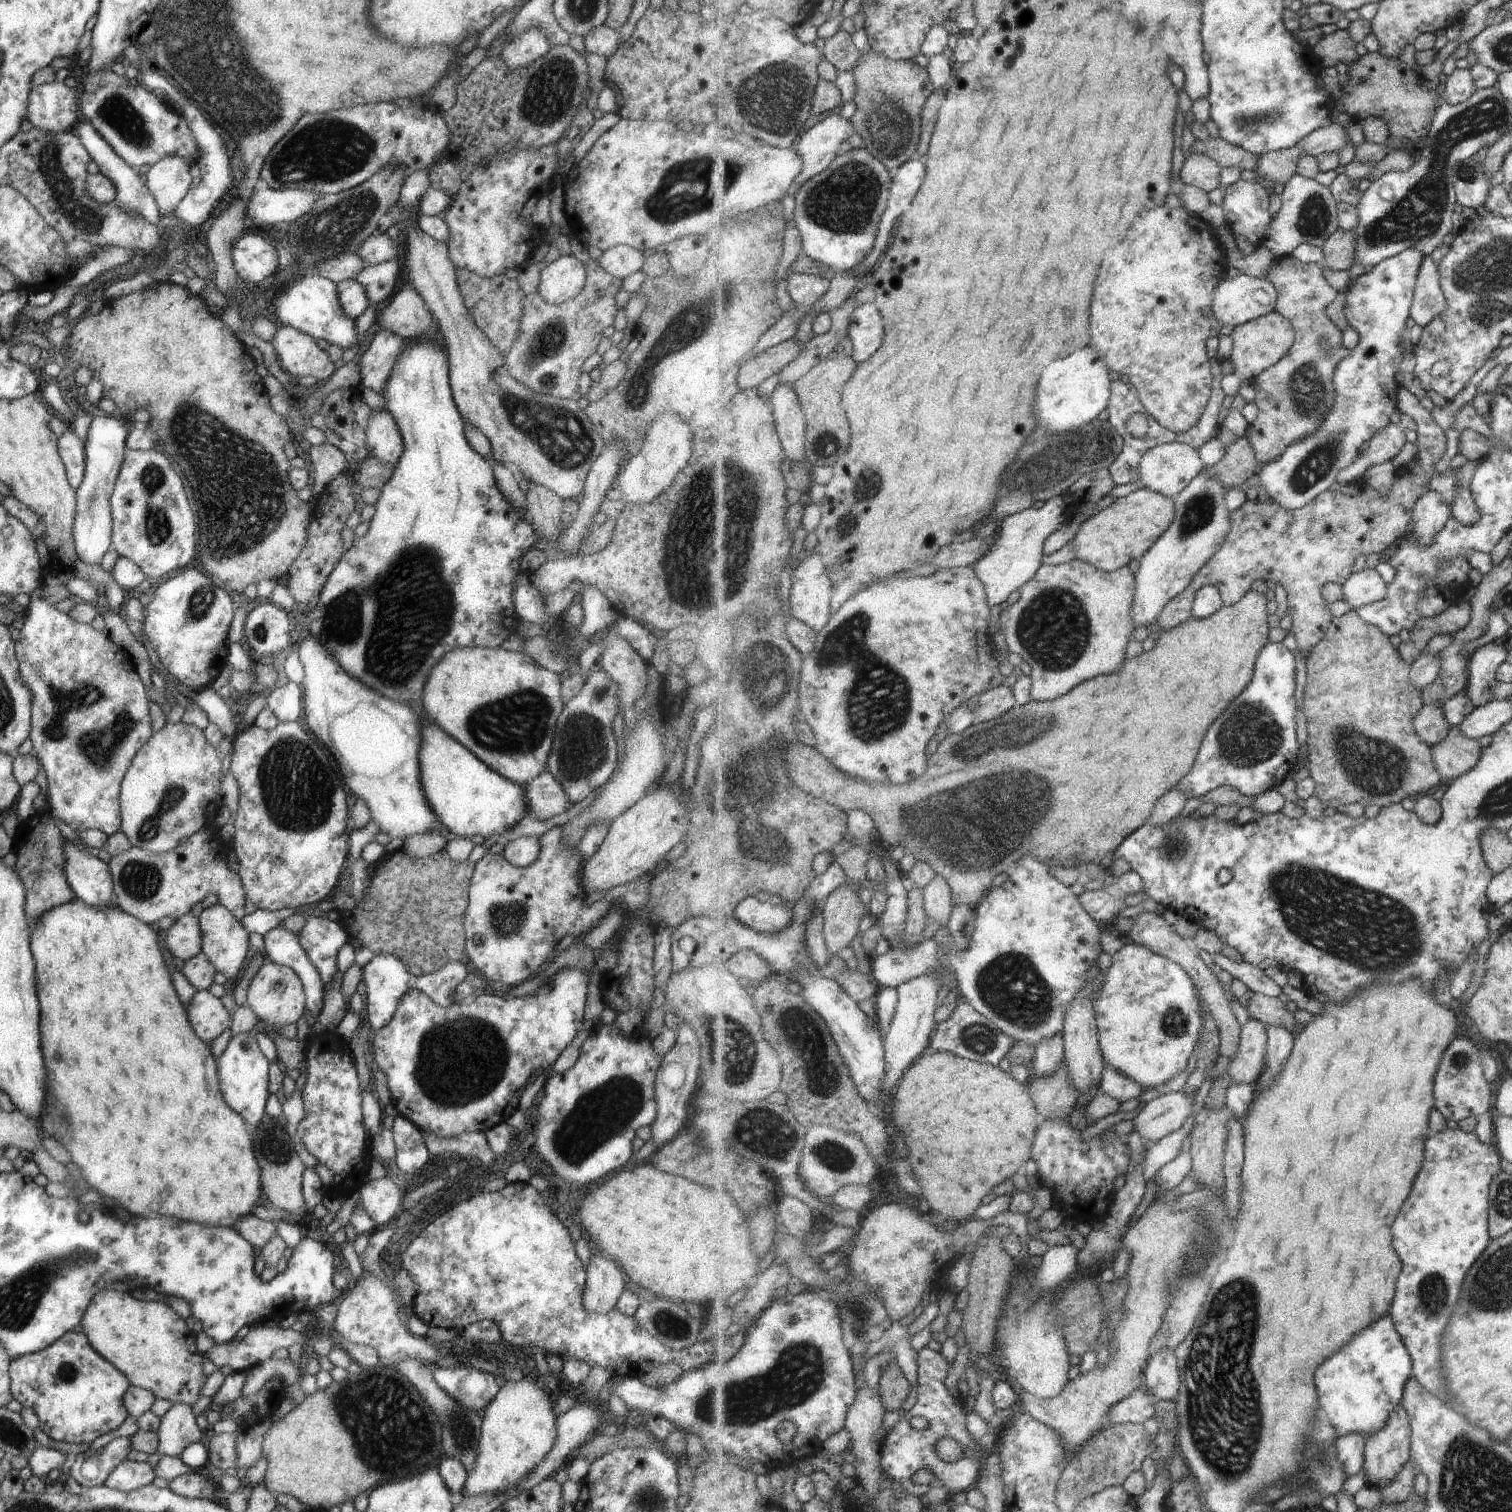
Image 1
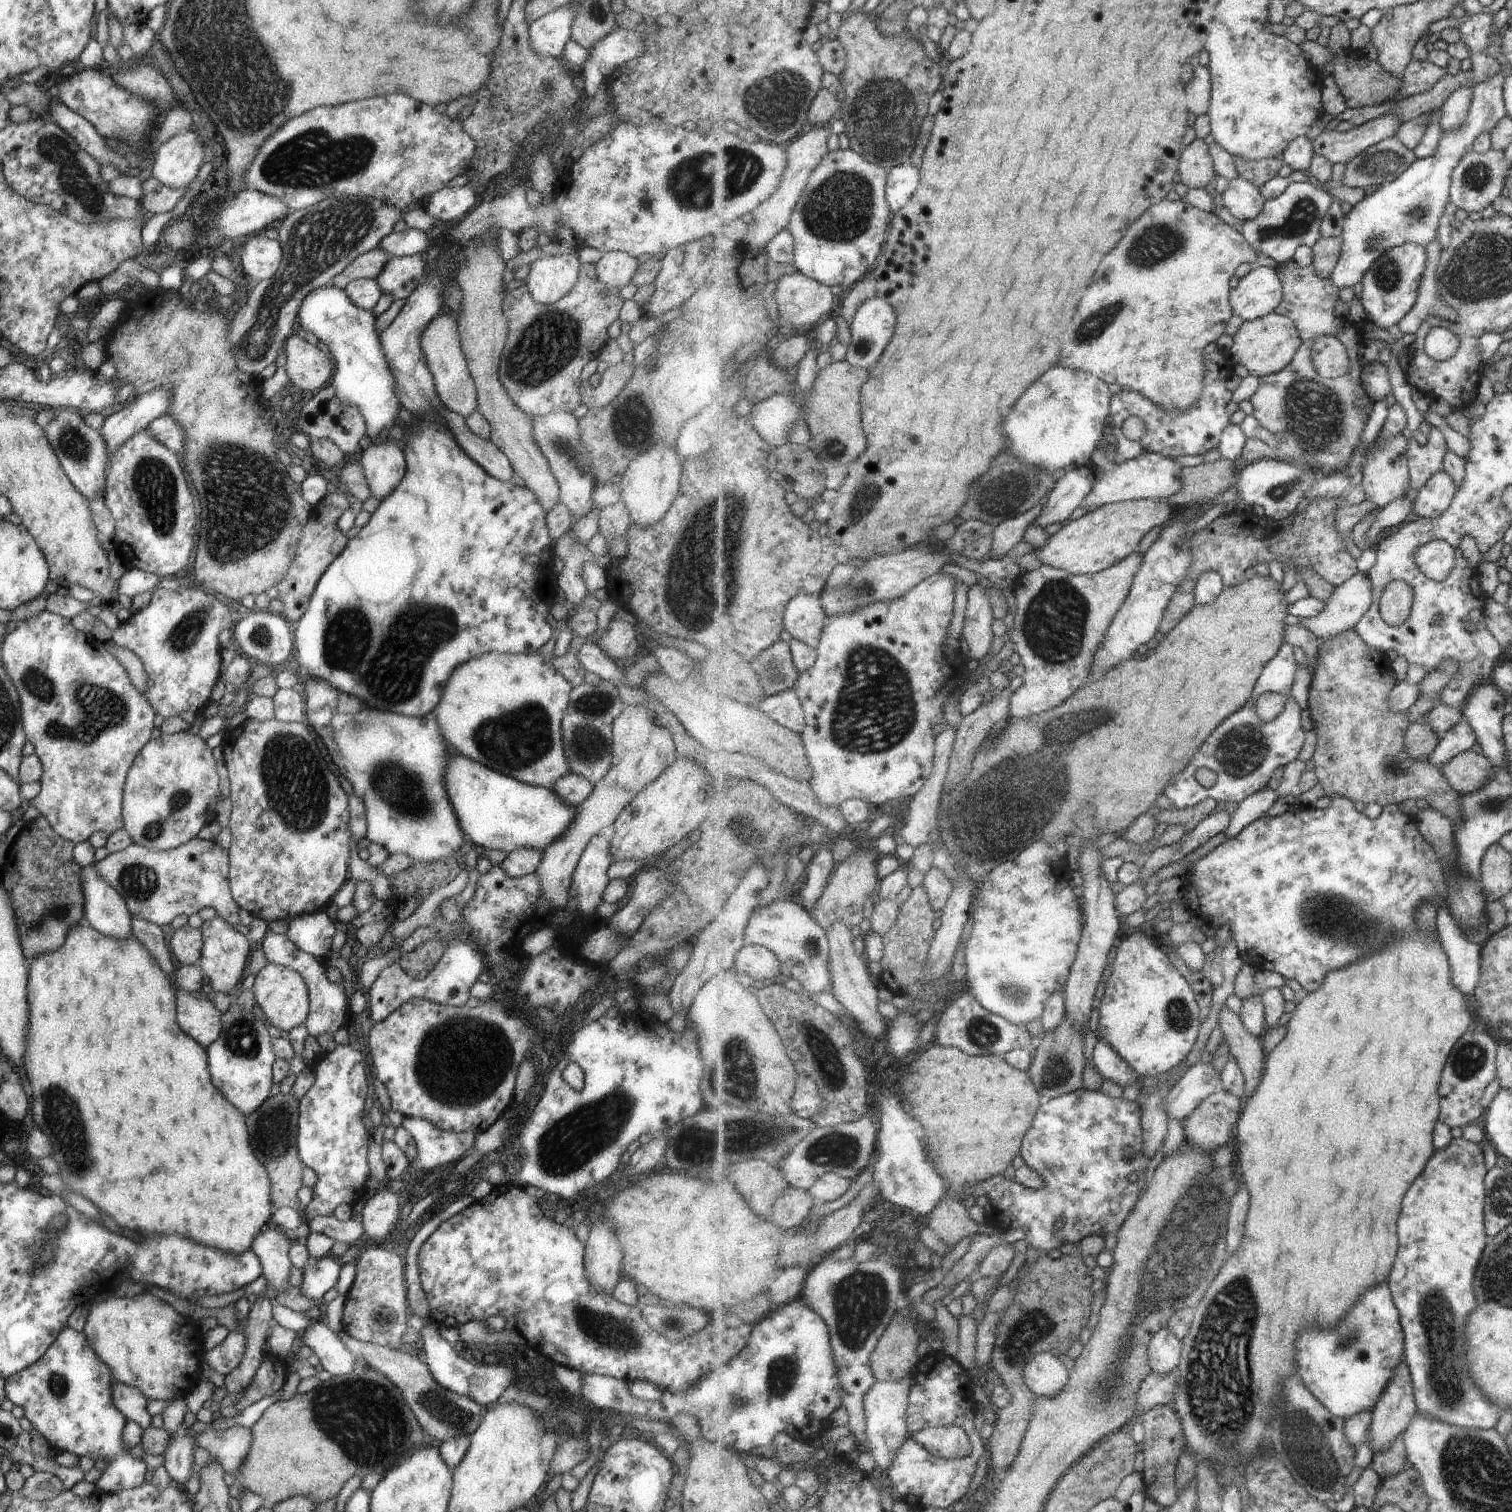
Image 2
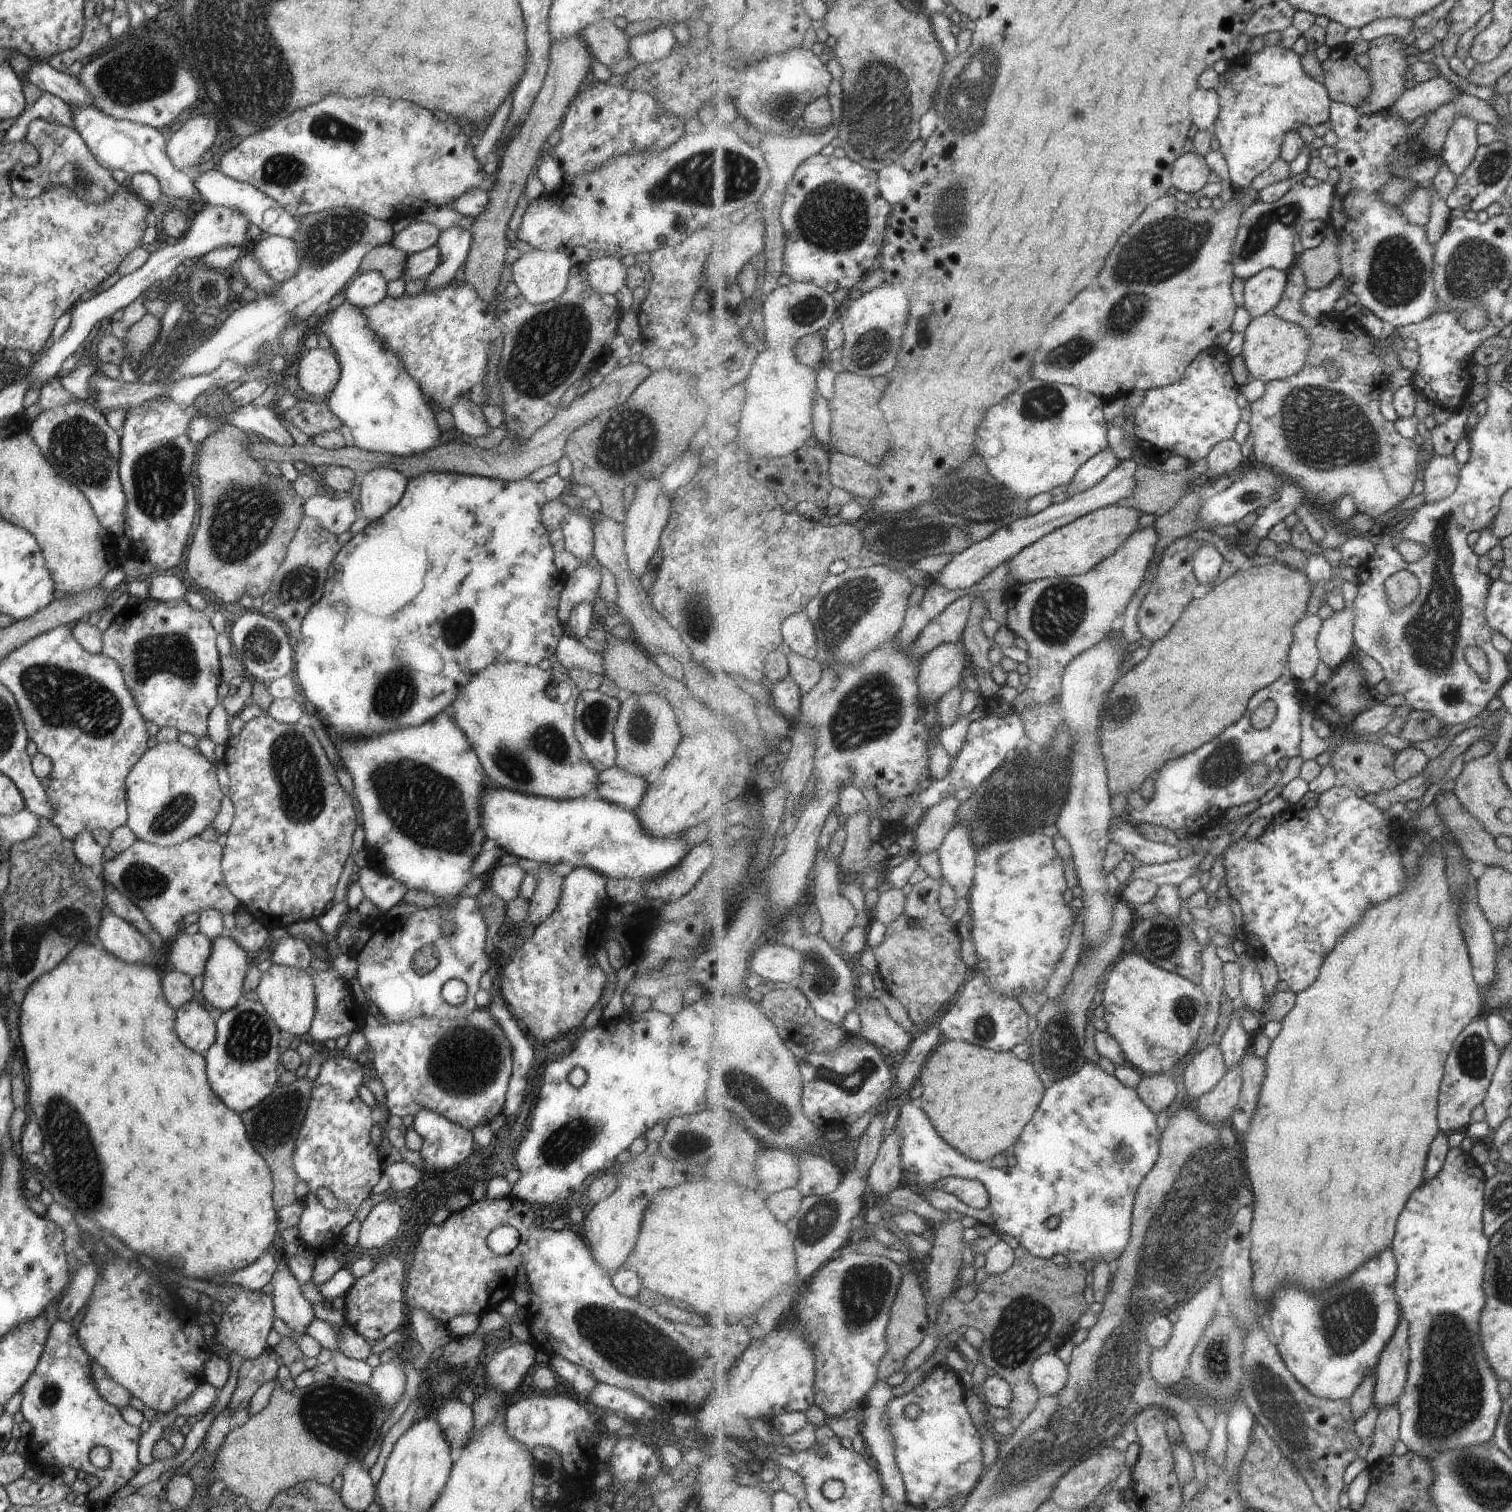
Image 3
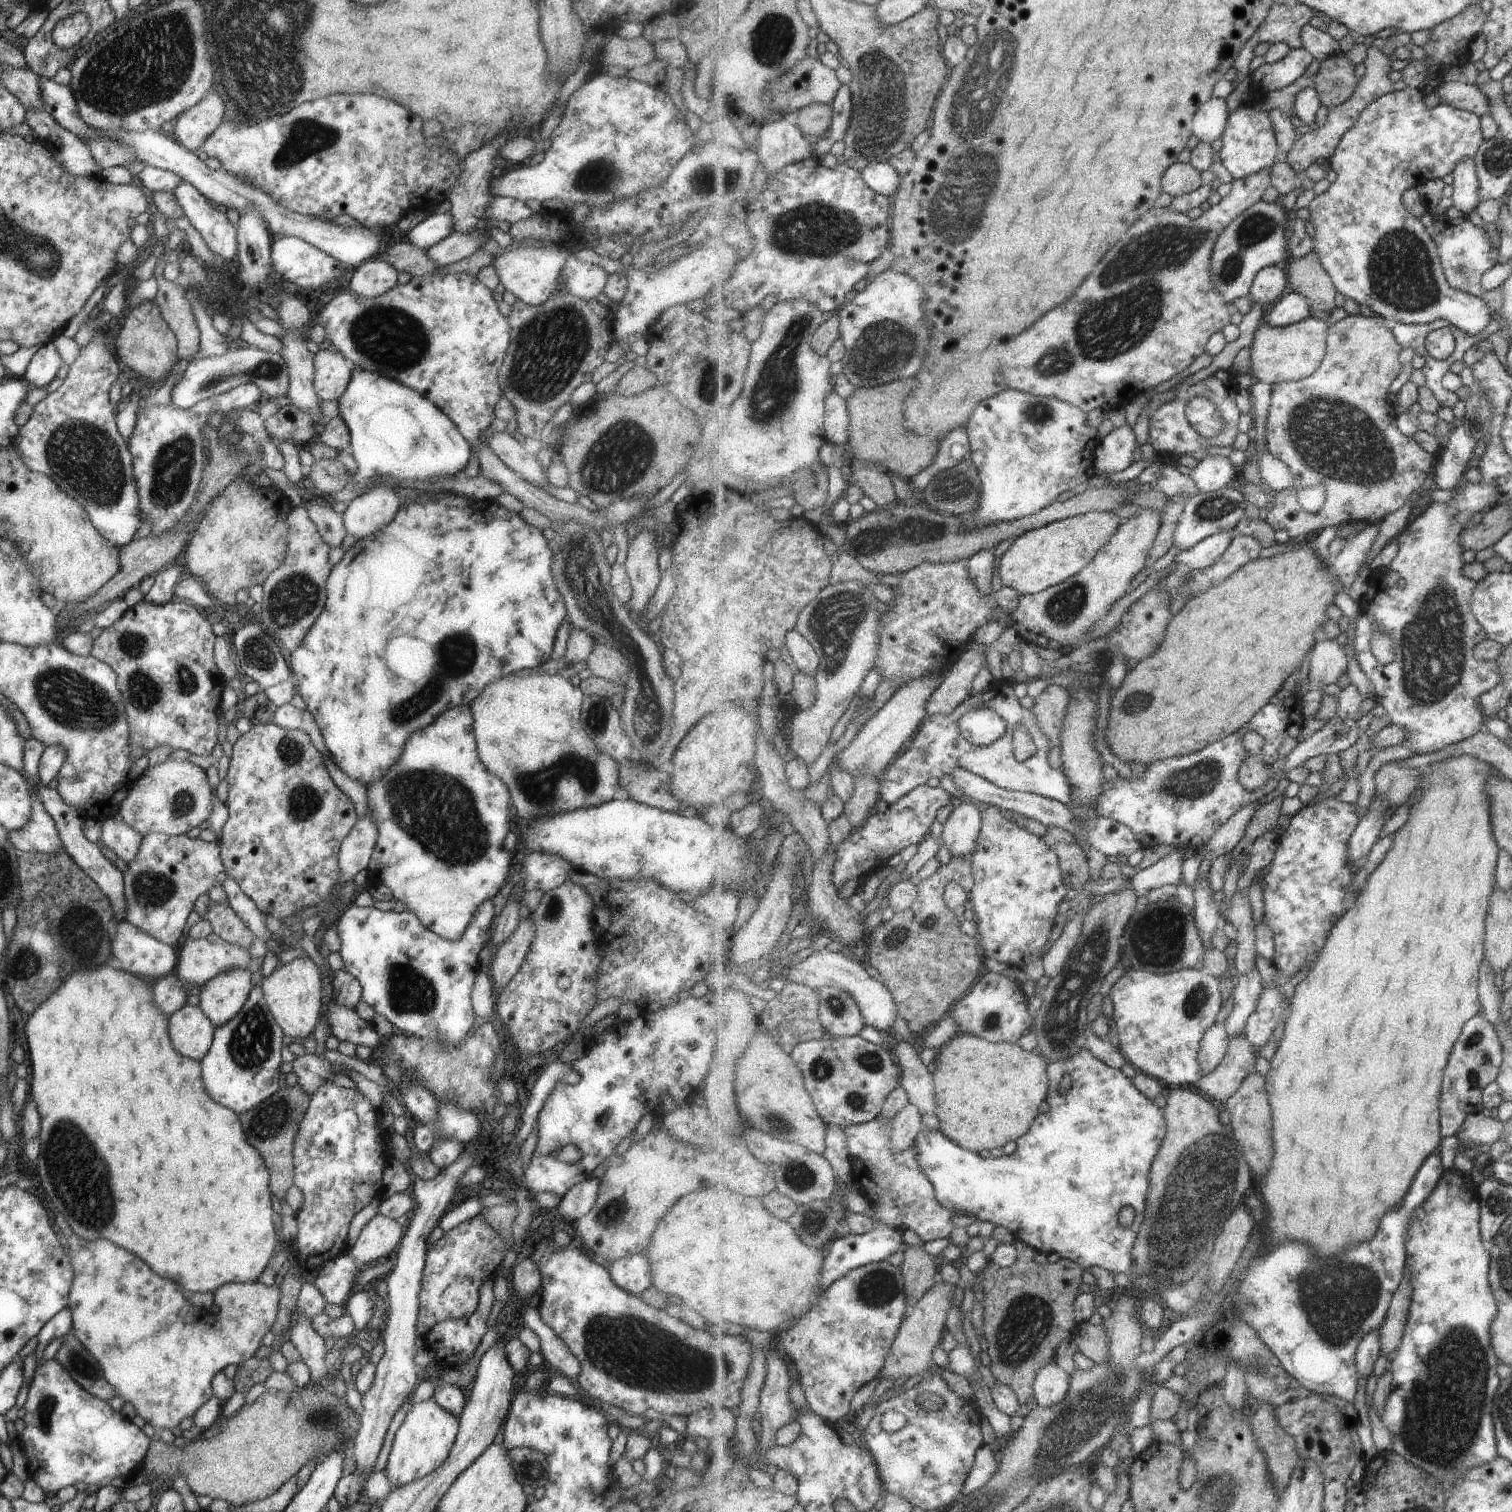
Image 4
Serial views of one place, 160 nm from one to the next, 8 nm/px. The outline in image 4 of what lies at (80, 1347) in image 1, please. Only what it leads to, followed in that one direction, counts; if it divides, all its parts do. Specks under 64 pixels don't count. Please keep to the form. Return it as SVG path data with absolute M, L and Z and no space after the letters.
M68 1307L57 1312L39 1330L35 1346L35 1373L26 1391L22 1408L25 1415L23 1432L18 1435L28 1462L28 1478L43 1491L54 1495L65 1486L83 1483L103 1488L114 1478L131 1478L142 1470L150 1442L135 1424L78 1386L57 1360L43 1360L43 1350L49 1342L71 1332L72 1317Z

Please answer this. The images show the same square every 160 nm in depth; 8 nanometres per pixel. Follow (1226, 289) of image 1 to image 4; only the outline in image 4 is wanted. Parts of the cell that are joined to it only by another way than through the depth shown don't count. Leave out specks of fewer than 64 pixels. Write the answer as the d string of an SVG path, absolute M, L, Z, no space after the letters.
M1277 266L1266 267L1257 274L1249 299L1251 302L1257 300L1261 306L1271 306L1289 287L1288 274Z

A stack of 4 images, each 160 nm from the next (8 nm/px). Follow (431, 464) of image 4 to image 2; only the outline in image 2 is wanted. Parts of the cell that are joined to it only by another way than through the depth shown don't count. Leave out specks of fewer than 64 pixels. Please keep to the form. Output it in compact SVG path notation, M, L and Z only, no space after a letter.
M323 285L308 292L304 299L301 299L296 312L296 326L301 330L311 332L318 340L328 346L330 358L333 360L333 373L329 382L335 387L335 396L338 401L346 405L353 405L358 408L358 412L364 418L366 424L366 434L375 441L386 436L386 431L392 425L404 428L399 419L396 418L397 409L400 402L396 397L396 384L388 369L388 362L382 353L378 334L375 332L375 317L371 311L357 308L347 297L345 291L334 286Z

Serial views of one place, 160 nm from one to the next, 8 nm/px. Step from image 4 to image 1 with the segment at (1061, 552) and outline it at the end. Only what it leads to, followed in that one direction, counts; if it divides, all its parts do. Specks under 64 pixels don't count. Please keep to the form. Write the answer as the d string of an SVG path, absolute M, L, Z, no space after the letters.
M1143 488L1116 499L1106 509L1085 520L1071 541L1074 542L1077 559L1113 572L1127 566L1131 560L1141 560L1165 534L1175 517L1174 499Z

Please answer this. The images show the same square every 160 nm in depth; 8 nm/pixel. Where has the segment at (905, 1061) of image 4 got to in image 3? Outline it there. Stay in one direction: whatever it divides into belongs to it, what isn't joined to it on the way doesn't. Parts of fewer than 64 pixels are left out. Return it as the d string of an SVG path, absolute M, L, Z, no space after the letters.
M859 986L854 1012L860 1019L857 1036L885 1051L894 1061L907 1052L913 1040L912 1033L900 1028L879 999L862 992Z

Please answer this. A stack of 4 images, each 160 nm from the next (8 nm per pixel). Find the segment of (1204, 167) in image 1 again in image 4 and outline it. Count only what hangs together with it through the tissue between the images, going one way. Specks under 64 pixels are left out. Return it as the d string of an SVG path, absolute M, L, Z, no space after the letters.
M1176 162L1164 175L1161 190L1173 199L1191 194L1203 187L1201 172L1190 162Z

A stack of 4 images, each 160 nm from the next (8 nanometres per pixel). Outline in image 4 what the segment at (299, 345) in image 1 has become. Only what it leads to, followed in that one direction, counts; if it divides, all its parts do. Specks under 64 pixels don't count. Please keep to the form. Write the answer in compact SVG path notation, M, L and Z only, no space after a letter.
M318 350L313 356L313 389L321 401L339 400L351 378L352 367L337 351Z

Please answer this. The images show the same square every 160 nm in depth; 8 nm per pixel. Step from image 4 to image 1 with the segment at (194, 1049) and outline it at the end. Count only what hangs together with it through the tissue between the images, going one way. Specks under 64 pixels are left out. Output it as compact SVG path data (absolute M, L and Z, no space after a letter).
M207 989L198 990L193 994L186 1012L195 1034L205 1042L217 1038L232 1021L230 1012L220 1003L219 998L211 995Z

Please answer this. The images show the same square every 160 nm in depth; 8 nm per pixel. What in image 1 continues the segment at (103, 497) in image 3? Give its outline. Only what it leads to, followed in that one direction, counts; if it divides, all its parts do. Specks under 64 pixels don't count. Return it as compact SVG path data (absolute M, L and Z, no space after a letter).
M67 428L57 438L57 452L64 464L67 482L76 489L81 482L85 464L84 440L80 439L71 428Z

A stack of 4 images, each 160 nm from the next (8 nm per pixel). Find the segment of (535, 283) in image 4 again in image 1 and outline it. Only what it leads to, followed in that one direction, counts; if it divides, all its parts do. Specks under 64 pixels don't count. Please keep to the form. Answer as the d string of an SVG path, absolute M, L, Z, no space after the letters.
M561 255L546 263L538 279L539 296L550 305L558 305L573 298L583 288L586 270L573 255Z

